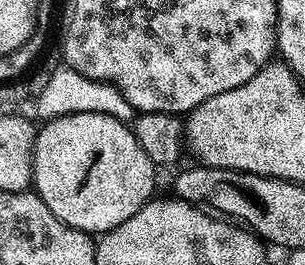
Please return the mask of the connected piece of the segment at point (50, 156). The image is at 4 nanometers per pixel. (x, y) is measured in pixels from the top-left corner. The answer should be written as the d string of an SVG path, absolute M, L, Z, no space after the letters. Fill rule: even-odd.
M74 111L72 115L62 115L56 119L48 119L42 126L38 128L35 136L35 178L33 180L33 190L36 195L43 198L45 205L49 205L49 209L62 223L68 223L69 226L75 227L78 231L106 233L112 231L117 225L121 225L121 221L129 221L129 217L133 217L133 213L140 211L156 194L155 174L157 174L157 168L145 153L145 149L138 143L138 137L135 135L134 130L124 120L114 119L101 113L77 113Z

